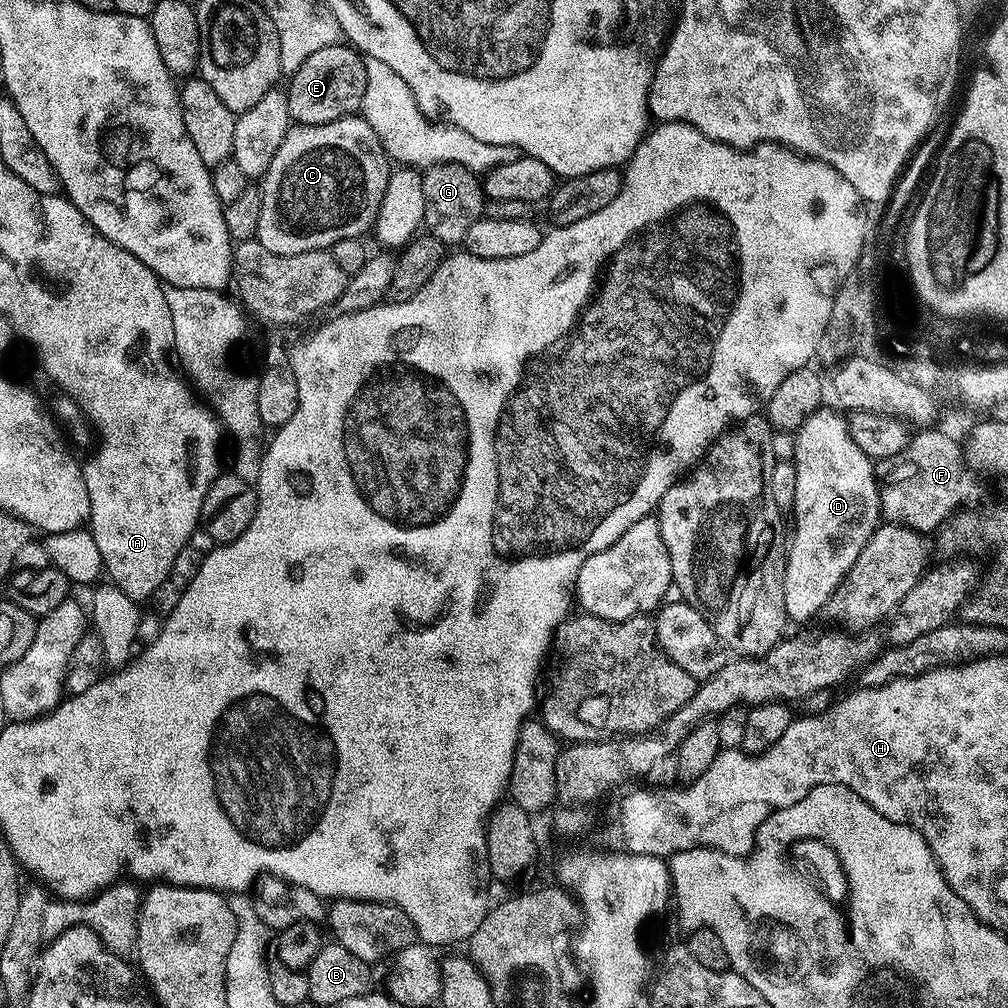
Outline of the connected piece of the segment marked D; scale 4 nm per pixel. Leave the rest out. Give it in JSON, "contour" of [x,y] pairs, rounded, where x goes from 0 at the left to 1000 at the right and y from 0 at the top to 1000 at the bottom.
{"contour":[[[815,403],[789,430],[790,445],[784,449],[784,455],[790,461],[788,478],[788,498],[784,505],[784,531],[780,536],[778,554],[778,596],[780,609],[787,620],[798,619],[809,607],[813,608],[821,595],[829,588],[831,581],[851,550],[863,538],[875,516],[873,506],[873,482],[867,463],[867,457],[851,444],[851,438],[845,433],[842,418],[832,413],[832,408],[824,409],[821,403]]]}

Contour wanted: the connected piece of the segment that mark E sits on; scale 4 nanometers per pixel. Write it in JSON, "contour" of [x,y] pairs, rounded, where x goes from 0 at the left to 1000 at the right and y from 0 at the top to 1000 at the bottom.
{"contour":[[[323,44],[314,53],[308,54],[300,65],[287,76],[288,83],[284,85],[285,104],[291,122],[302,124],[319,124],[323,121],[337,119],[341,115],[352,114],[361,103],[363,77],[361,59],[348,47],[339,48],[335,44]]]}

